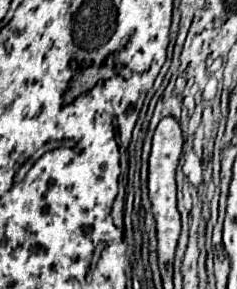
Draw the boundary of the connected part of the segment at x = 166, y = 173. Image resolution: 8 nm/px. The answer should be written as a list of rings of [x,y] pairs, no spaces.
[[[163,117],[155,129],[155,135],[153,135],[153,147],[151,147],[148,166],[148,195],[151,208],[153,208],[151,212],[156,221],[157,241],[159,241],[157,253],[175,253],[179,231],[181,231],[175,181],[177,163],[181,157],[181,147],[183,147],[183,137],[181,137],[181,127],[179,127],[177,119]]]

